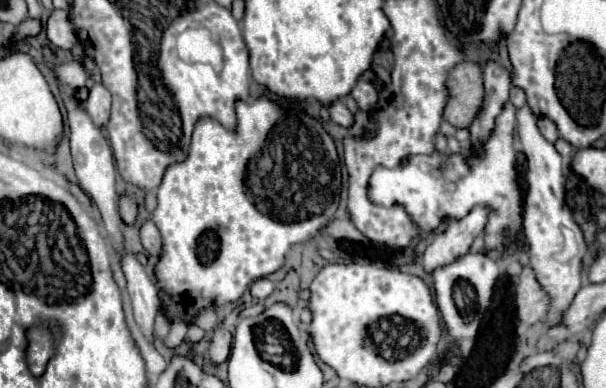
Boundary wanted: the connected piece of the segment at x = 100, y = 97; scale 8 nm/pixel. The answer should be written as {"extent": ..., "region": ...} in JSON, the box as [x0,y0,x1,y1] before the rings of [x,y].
{"extent":[84,84,110,128],"region":[[[94,84],[84,104],[84,110],[98,128],[104,128],[110,118],[110,92],[102,84]]]}

